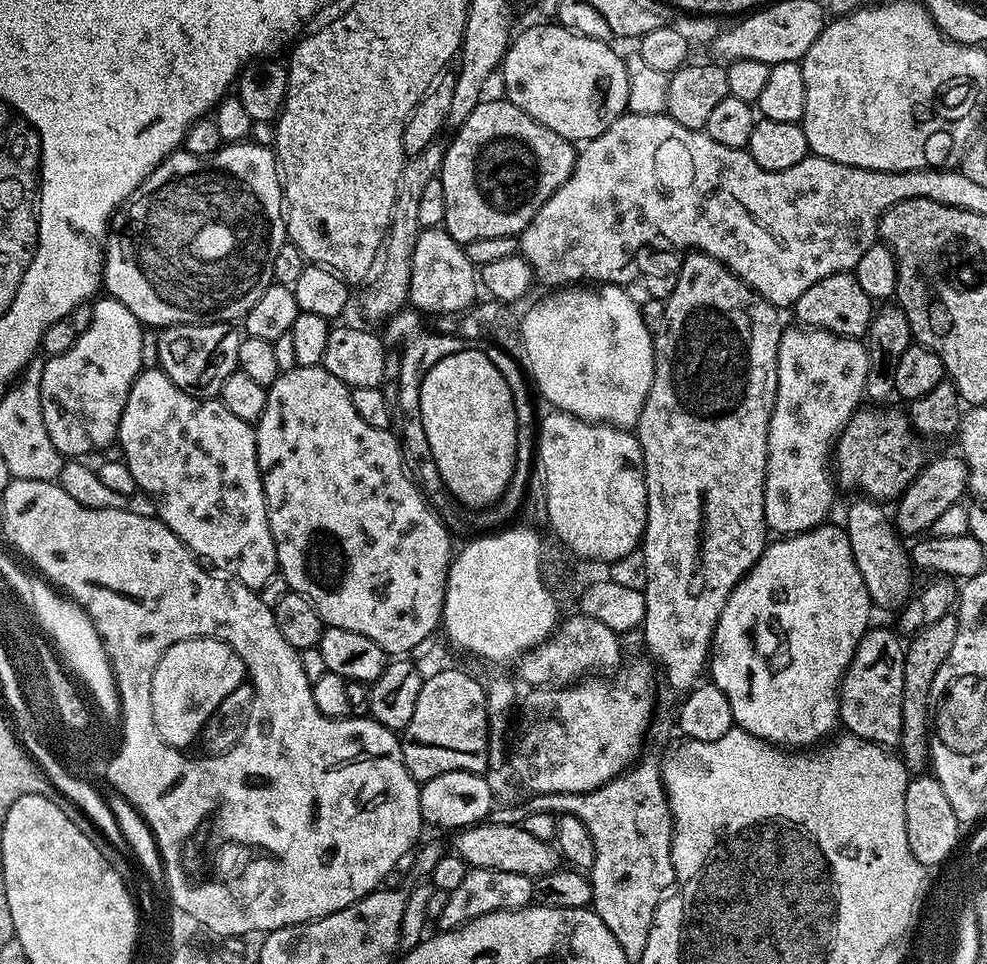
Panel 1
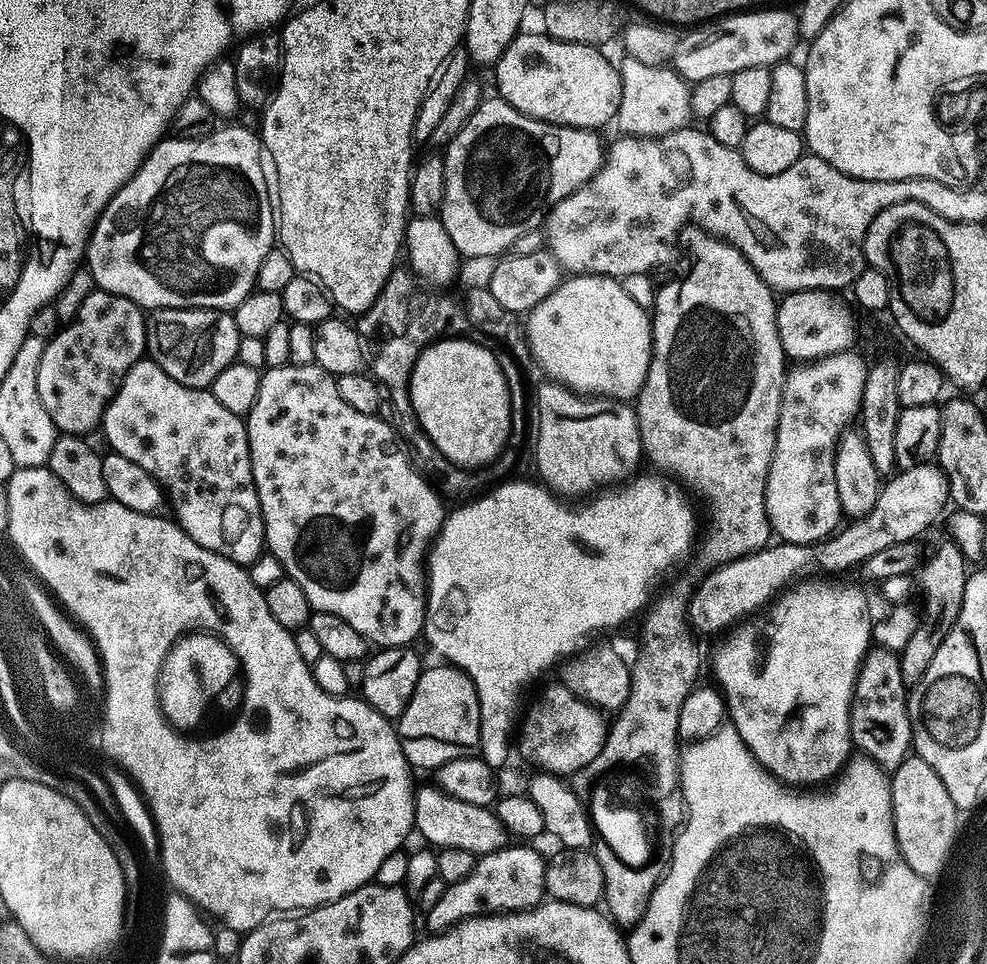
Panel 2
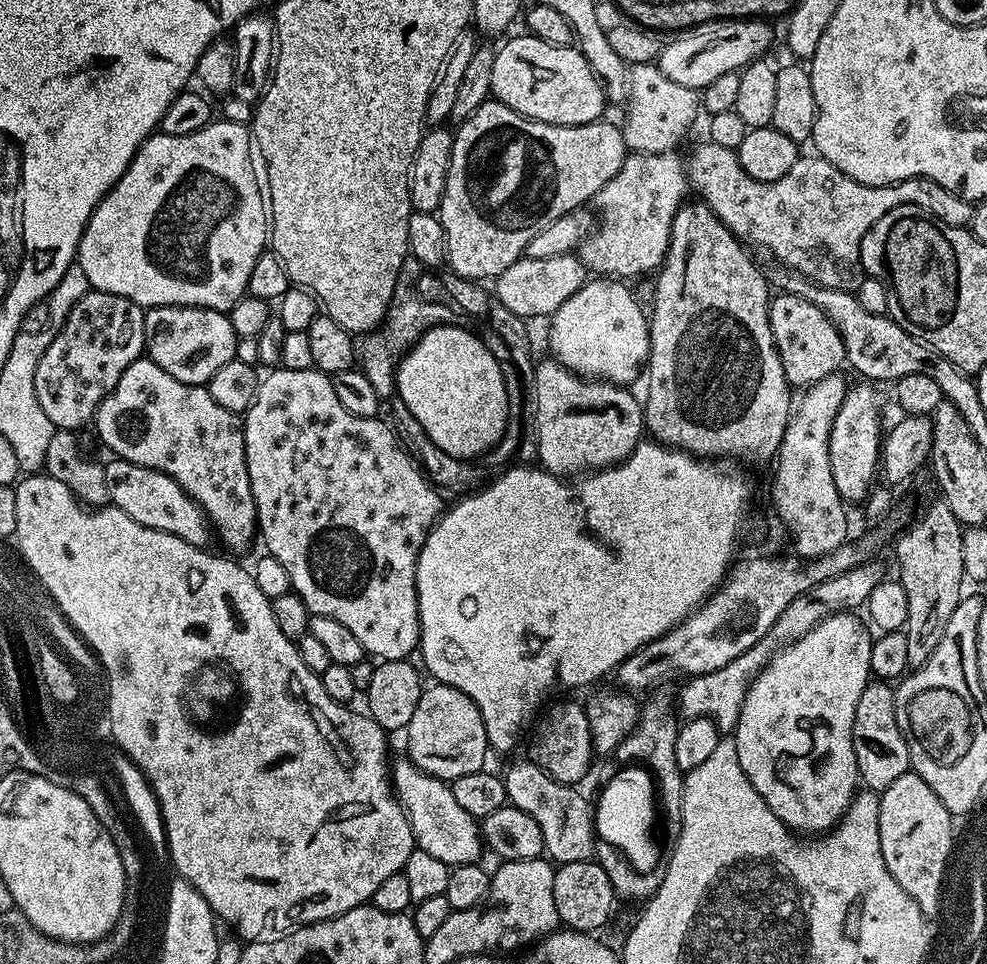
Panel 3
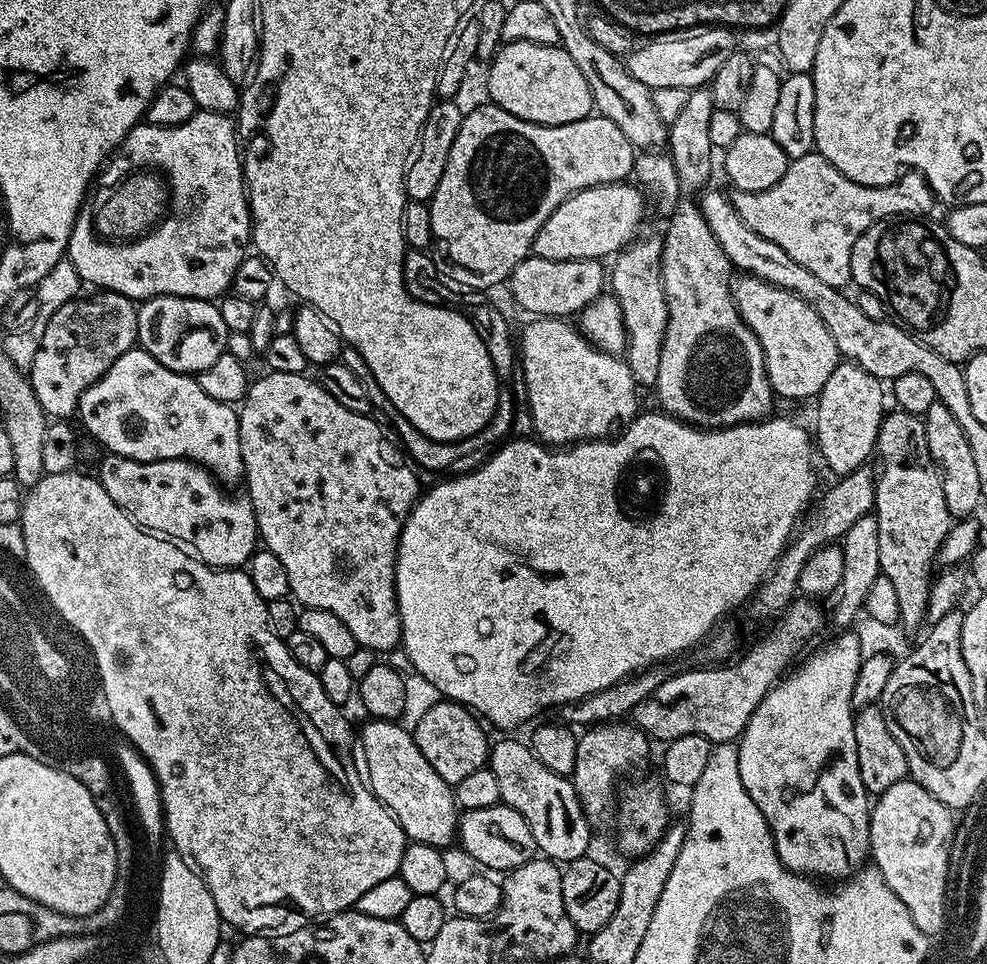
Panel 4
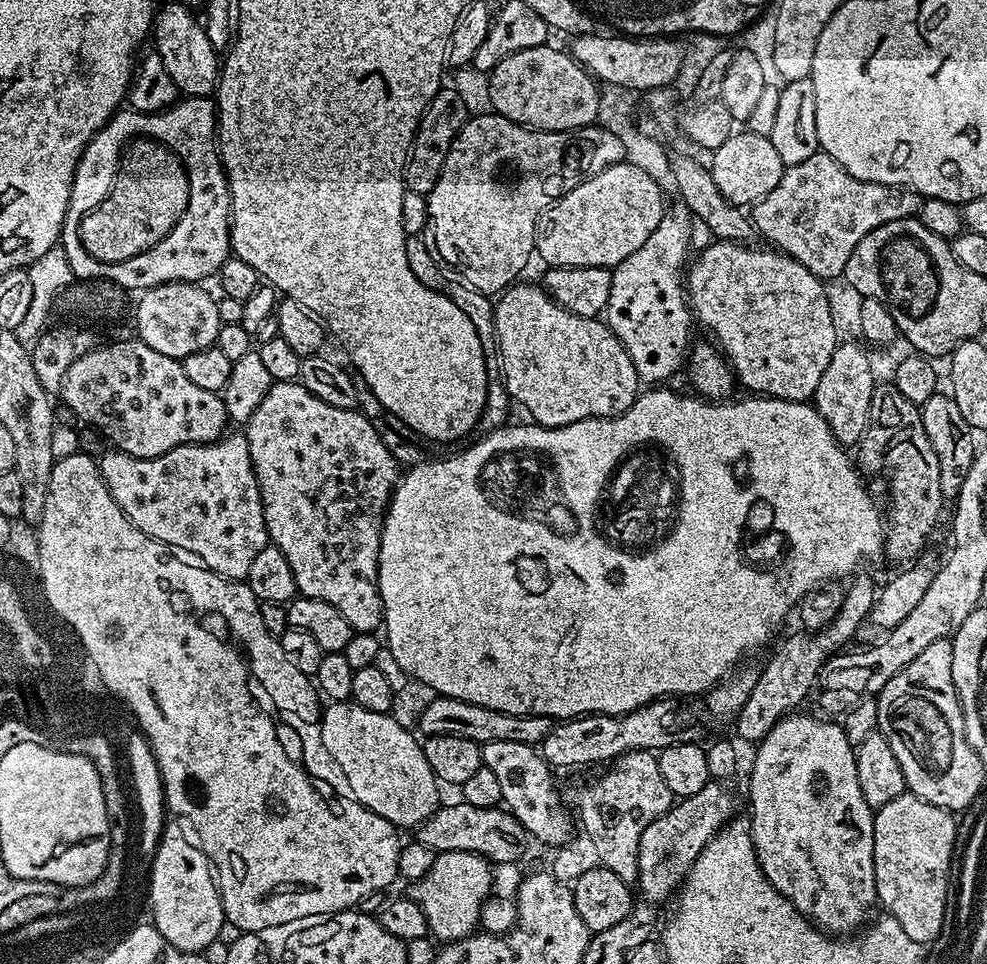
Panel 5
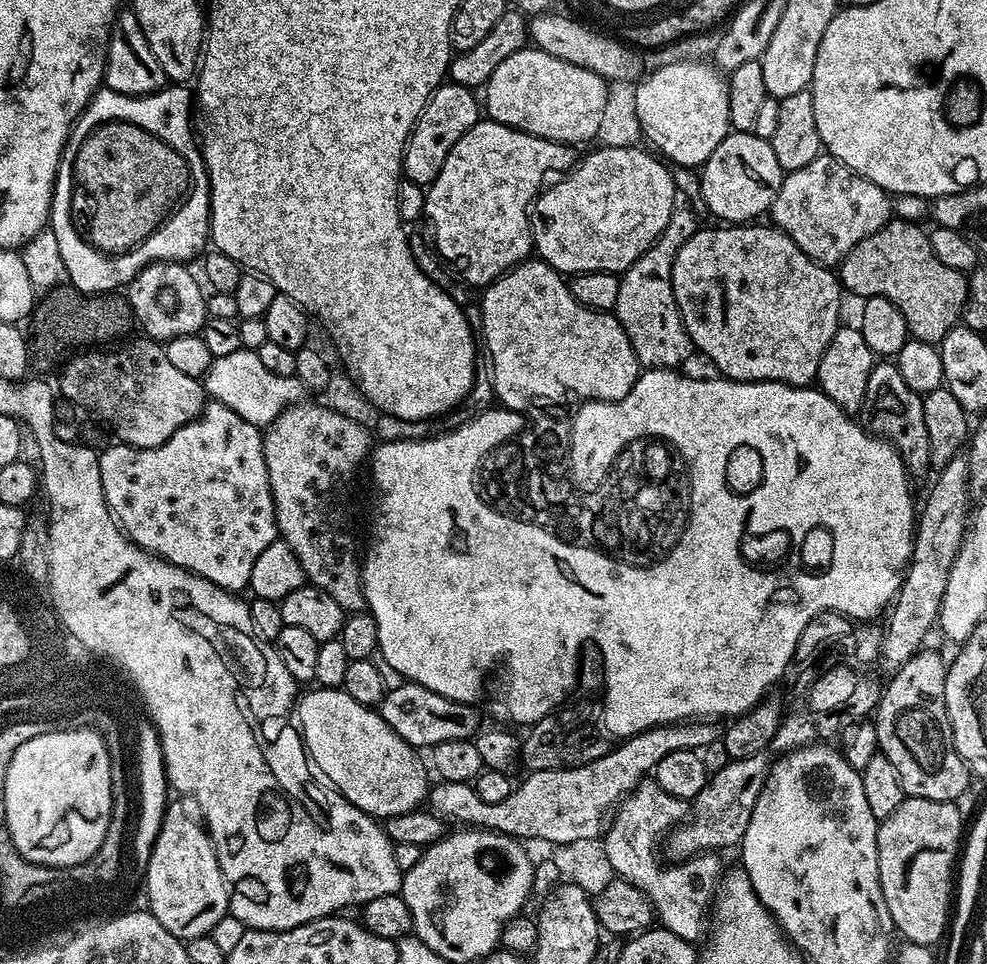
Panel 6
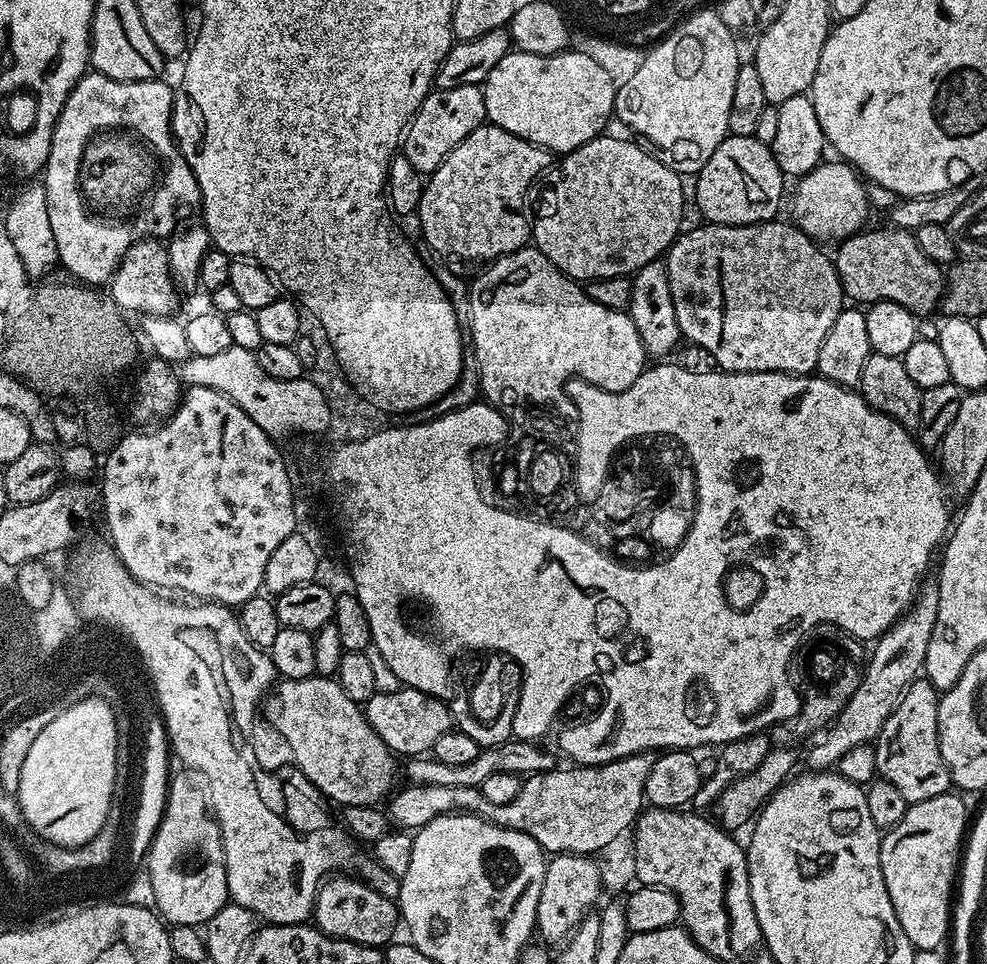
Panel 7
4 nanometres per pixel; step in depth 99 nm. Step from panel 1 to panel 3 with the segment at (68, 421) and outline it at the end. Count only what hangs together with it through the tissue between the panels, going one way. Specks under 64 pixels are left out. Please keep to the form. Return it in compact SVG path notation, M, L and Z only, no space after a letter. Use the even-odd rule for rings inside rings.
M90 290L70 310L68 319L59 325L53 341L41 356L38 370L34 374L34 394L38 394L39 405L50 418L54 428L80 430L95 417L100 404L118 386L118 378L135 360L141 359L144 346L145 309L118 294Z

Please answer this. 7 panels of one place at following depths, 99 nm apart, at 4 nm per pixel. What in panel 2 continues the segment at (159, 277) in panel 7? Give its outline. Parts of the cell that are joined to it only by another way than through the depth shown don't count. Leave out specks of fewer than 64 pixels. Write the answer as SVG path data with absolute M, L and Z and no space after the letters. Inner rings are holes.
M157 308L146 320L146 352L147 355L174 382L182 382L182 386L191 388L211 389L214 378L226 370L236 360L238 354L238 342L241 334L235 325L233 313L228 310L217 310L214 308Z

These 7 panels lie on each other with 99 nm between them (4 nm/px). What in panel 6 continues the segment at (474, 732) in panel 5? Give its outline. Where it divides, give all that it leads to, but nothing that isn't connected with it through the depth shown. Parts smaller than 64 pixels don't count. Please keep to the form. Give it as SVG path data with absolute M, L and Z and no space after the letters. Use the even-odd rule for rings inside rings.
M402 682L397 688L387 689L378 705L380 717L386 726L390 726L398 738L417 750L430 750L438 742L472 740L482 728L480 716L474 709L472 704L442 698L442 694L434 694L434 690L426 690L426 686L411 682Z

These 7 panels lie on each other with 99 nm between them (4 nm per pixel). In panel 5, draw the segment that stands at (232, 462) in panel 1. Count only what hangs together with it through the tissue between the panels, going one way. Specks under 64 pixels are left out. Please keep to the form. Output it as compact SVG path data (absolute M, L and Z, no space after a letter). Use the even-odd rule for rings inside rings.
M138 338L131 339L101 343L82 354L82 358L66 370L62 397L65 406L78 419L84 420L80 422L98 431L109 445L138 458L161 456L183 444L212 444L225 435L227 428L224 427L229 426L230 419L223 395L202 390L202 386L190 382L181 361L158 354L158 350L150 350L150 346Z

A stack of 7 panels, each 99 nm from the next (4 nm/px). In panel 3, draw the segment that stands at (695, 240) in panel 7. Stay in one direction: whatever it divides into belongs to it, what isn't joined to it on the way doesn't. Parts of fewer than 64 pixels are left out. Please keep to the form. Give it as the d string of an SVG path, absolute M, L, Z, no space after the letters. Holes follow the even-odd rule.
M776 294L771 297L768 312L768 328L773 331L785 377L793 389L807 390L822 379L835 377L840 372L839 368L845 367L842 338L830 318L826 318L818 306L806 302L800 296Z

